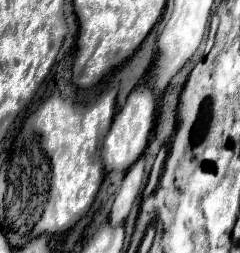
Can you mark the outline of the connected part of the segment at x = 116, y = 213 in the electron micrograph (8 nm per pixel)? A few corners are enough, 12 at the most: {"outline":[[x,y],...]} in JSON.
{"outline":[[144,158],[126,172],[110,210],[110,224],[126,220],[140,194]]}

